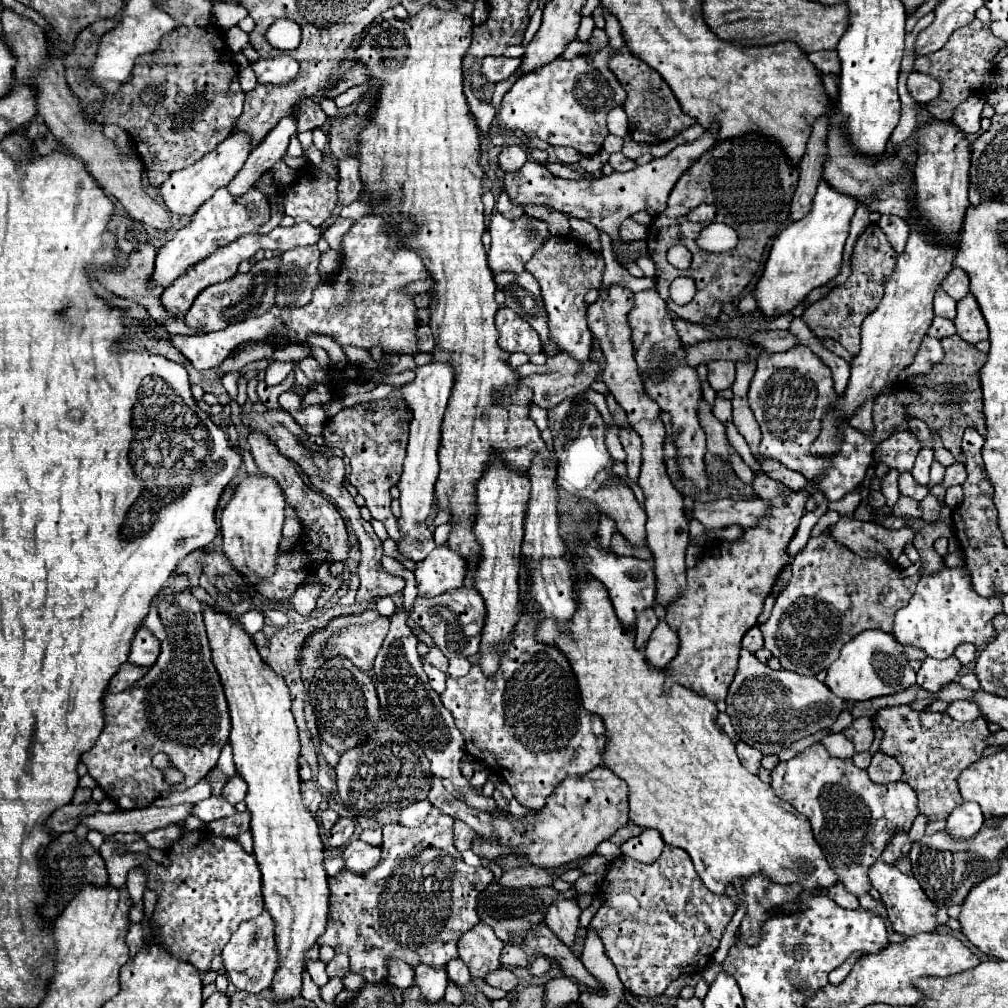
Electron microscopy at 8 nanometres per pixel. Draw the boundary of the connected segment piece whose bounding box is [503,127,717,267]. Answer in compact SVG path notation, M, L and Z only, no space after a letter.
M717 127L713 131L705 131L705 135L693 143L675 147L667 157L655 159L649 165L635 167L627 173L615 171L609 177L603 175L599 179L583 179L583 181L569 181L569 179L555 177L545 169L545 165L541 165L533 159L527 159L519 171L507 173L503 177L503 189L507 191L507 195L511 197L511 201L515 205L521 205L521 207L545 205L545 207L553 207L555 211L567 213L575 219L589 221L599 231L609 235L613 257L617 259L619 265L625 267L625 259L631 259L631 257L623 255L625 241L621 241L621 237L619 237L621 223L639 211L647 211L649 215L659 215L661 211L665 211L667 197L669 197L673 185L687 171L687 167L691 167L705 151L709 151L715 145L715 141L717 141Z

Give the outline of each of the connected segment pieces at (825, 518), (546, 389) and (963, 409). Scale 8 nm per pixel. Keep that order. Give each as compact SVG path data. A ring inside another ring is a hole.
M827 511L818 521L818 523L813 527L811 531L811 536L816 537L825 531L827 527L832 524L835 524L840 519L839 513L836 511Z
M559 353L547 359L547 367L553 371L547 375L531 375L521 379L521 385L533 387L533 403L549 409L567 397L575 397L579 391L587 391L599 375L599 365L595 361L579 363L567 353Z
M959 335L941 339L945 359L937 363L929 373L905 379L899 389L891 395L883 395L875 401L875 441L887 439L891 433L897 433L908 428L907 419L917 417L927 423L931 431L941 435L945 449L949 449L959 463L965 463L961 453L961 437L965 429L977 429L981 435L987 433L985 415L983 415L983 391L979 371L987 361L987 353L977 351L973 345L963 343Z

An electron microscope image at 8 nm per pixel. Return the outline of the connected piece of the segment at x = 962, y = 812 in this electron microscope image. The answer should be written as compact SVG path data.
M963 803L951 811L945 829L951 837L969 839L981 829L981 825L983 825L981 807L977 803Z

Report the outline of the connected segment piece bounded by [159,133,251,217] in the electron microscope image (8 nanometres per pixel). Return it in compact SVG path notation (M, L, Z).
M235 133L229 135L223 143L219 143L219 147L205 155L201 161L197 161L195 165L189 165L185 169L175 171L159 189L163 203L167 203L169 213L173 215L195 215L195 211L209 199L213 197L213 193L221 187L227 187L229 181L233 179L233 175L239 173L239 169L243 167L247 155L251 151L251 141L247 137L247 133Z

